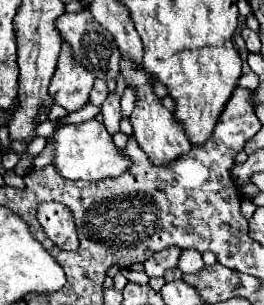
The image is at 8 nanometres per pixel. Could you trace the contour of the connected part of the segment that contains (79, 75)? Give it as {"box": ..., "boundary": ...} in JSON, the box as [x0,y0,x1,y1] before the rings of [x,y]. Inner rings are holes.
{"box":[48,42,96,114],"boundary":[[[64,42],[56,72],[48,88],[48,94],[54,98],[54,104],[62,106],[70,114],[80,110],[82,106],[88,104],[88,96],[94,86],[94,80],[96,78],[88,70],[84,70],[84,66],[74,62],[68,44]]]}

